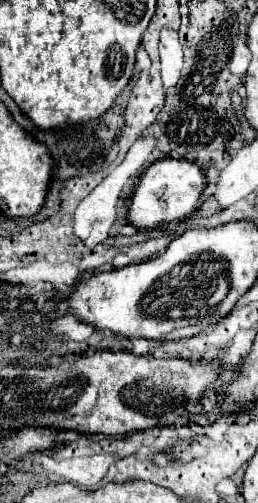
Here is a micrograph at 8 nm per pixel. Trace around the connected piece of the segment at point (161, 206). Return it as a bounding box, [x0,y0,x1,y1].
[129,159,207,229]

